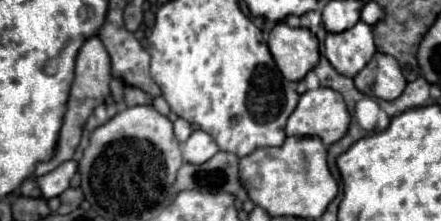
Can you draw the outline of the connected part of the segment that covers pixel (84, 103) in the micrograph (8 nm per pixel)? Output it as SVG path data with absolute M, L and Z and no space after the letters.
M97 36L89 38L79 54L77 54L77 64L75 64L75 80L73 80L73 86L71 86L71 96L69 96L69 102L67 102L67 112L65 112L65 120L63 120L63 128L61 128L61 136L59 136L59 144L57 144L57 152L55 156L49 160L49 162L41 162L37 164L35 168L35 176L41 176L41 174L47 174L51 170L55 170L59 164L67 162L73 158L75 154L75 148L79 146L81 142L81 132L83 132L83 126L87 122L87 118L91 116L91 112L95 110L95 106L103 104L105 98L109 96L109 82L111 82L111 60L109 60L109 54L105 50L105 46L101 44L101 40Z

